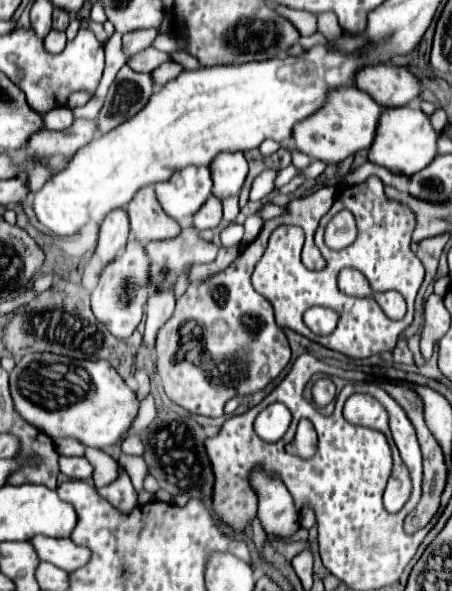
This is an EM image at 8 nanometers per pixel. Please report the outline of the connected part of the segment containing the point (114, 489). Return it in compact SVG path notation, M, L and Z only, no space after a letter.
M121 470L121 476L113 484L101 488L97 494L101 498L105 498L107 502L111 502L121 512L131 512L135 506L139 506L137 504L137 492L135 492L131 479L125 470Z

